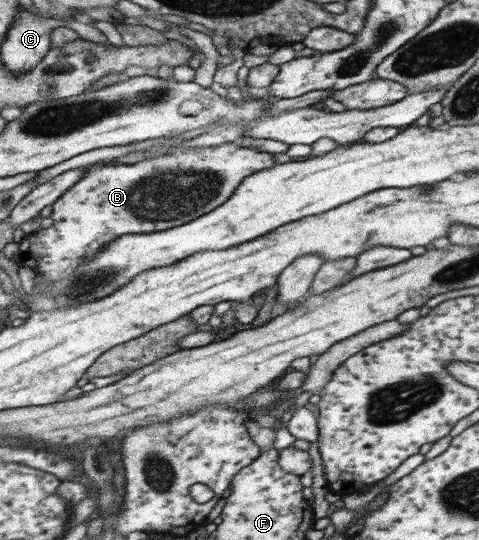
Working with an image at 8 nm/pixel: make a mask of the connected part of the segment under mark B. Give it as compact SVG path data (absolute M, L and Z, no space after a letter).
M236 141L208 147L175 147L171 154L151 157L137 164L92 165L85 178L79 180L68 193L63 194L52 205L51 217L54 224L25 236L21 241L20 254L25 258L24 266L37 270L43 278L37 281L33 292L39 292L39 296L50 295L55 281L68 277L81 263L90 261L107 244L120 236L167 231L209 214L233 197L247 176L275 166L273 154L240 146Z

